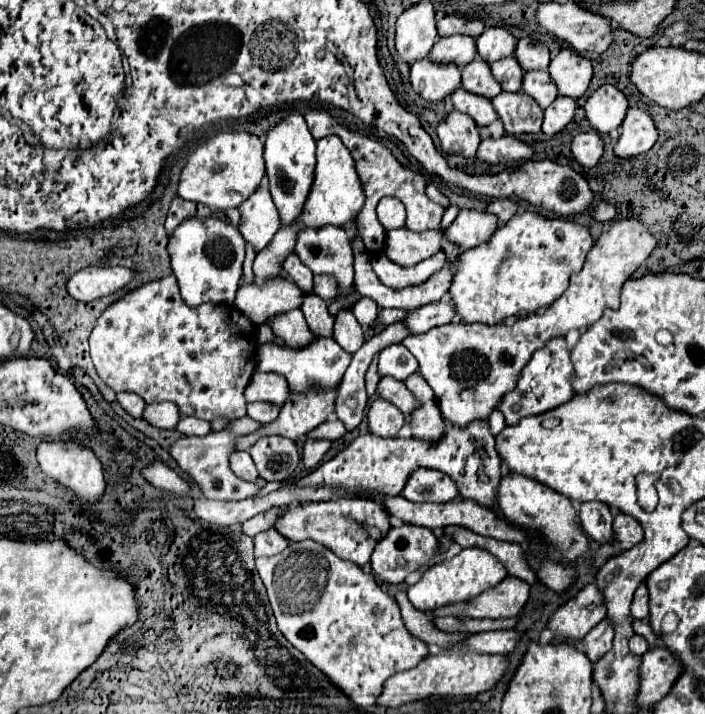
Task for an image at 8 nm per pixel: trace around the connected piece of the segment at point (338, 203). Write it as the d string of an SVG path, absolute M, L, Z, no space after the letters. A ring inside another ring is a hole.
M337 135L331 137L323 137L317 141L317 167L315 167L315 179L309 191L309 197L303 205L303 211L297 219L297 225L293 227L281 227L275 237L279 241L279 265L283 263L283 259L293 253L295 249L295 241L297 241L297 231L299 227L325 227L325 225L345 225L347 221L353 221L353 217L359 213L359 207L363 207L363 191L359 187L359 177L355 175L355 165L351 159L351 153L347 151L347 147L343 147L343 143L339 141ZM287 229L291 233L295 233L295 239L287 239Z

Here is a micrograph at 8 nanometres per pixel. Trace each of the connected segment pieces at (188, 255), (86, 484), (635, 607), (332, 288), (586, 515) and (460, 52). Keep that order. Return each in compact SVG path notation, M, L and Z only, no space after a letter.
M189 217L169 235L167 251L171 255L173 275L179 279L181 297L187 305L233 303L239 289L241 265L245 259L245 239L241 233L219 217Z
M59 439L59 441L41 441L37 447L37 461L39 467L45 475L51 479L59 481L61 485L69 487L75 491L75 495L87 503L99 499L105 491L105 481L103 481L103 467L97 455L77 439Z
M639 587L633 595L633 601L631 601L631 615L635 619L647 619L649 617L649 593L645 587Z
M315 275L313 293L321 299L335 299L339 295L339 285L331 275Z
M585 501L579 509L579 519L583 529L599 543L611 543L611 531L613 531L613 515L609 507L601 501Z
M449 35L449 37L441 37L433 49L431 49L431 59L435 59L437 63L455 63L459 67L471 63L477 57L477 47L475 47L475 39L471 39L469 35Z

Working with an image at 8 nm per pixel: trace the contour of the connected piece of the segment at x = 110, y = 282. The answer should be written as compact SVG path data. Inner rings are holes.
M85 267L73 273L67 281L67 291L73 299L89 303L123 289L133 277L135 271L125 267Z

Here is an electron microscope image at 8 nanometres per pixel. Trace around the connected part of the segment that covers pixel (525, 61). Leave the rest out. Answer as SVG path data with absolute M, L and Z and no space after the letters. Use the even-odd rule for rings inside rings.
M523 37L517 43L515 57L523 71L533 71L533 69L547 69L549 67L549 49L541 41L533 41L529 37Z

